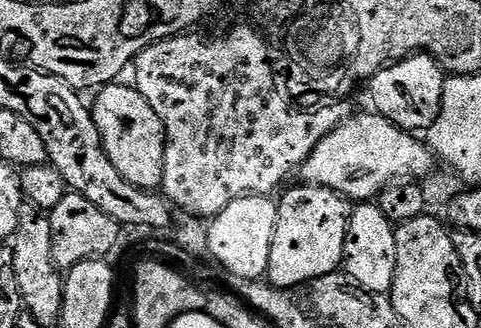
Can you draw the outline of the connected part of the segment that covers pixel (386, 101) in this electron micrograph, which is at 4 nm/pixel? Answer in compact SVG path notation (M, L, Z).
M425 53L410 54L400 62L393 62L379 70L369 80L371 102L374 113L381 115L395 126L408 132L427 132L437 120L442 104L442 90L445 81L443 71L435 61Z

